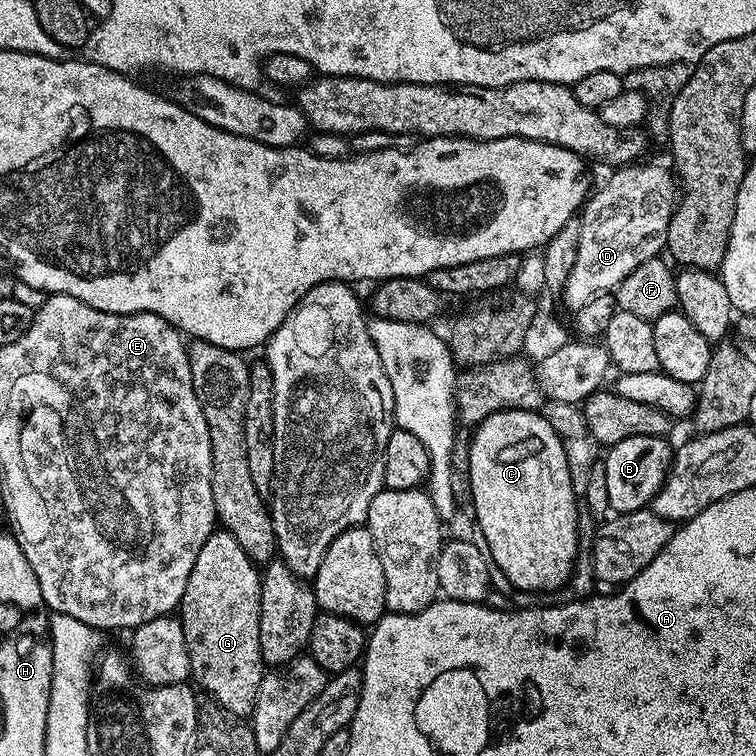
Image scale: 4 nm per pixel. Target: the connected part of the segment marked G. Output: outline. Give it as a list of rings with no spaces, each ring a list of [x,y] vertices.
[[[214,530],[210,538],[206,538],[202,550],[198,550],[194,570],[190,570],[190,578],[178,609],[178,619],[184,628],[186,650],[192,667],[191,679],[197,685],[200,683],[206,691],[212,692],[216,699],[213,701],[225,712],[241,718],[251,717],[252,707],[258,698],[258,686],[266,671],[258,642],[261,575],[261,569],[253,564],[246,550],[238,546],[238,538],[226,531]]]

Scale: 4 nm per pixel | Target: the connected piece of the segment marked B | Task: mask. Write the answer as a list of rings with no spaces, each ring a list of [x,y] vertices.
[[[663,436],[622,438],[622,442],[611,445],[602,459],[606,480],[607,497],[613,513],[638,512],[647,509],[660,492],[668,469],[672,467],[673,445],[667,444]]]

